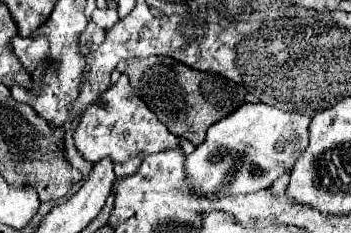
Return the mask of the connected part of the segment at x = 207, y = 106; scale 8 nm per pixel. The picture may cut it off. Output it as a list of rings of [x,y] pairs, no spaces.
[[[171,57],[129,59],[129,61],[121,61],[117,69],[129,75],[131,87],[137,93],[141,85],[141,99],[169,127],[169,131],[179,133],[179,137],[189,139],[193,145],[203,143],[207,127],[227,117],[239,105],[245,103],[245,89],[241,85],[225,81],[215,73],[195,71],[183,63],[171,61]]]

